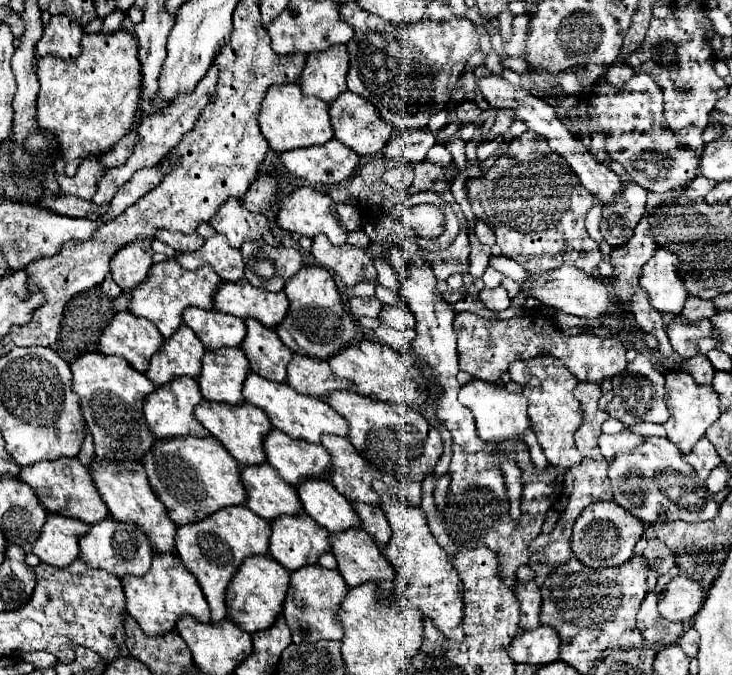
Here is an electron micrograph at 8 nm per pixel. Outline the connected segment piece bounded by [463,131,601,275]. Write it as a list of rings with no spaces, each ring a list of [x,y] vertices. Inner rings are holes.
[[[527,131],[525,135],[517,137],[517,143],[513,139],[507,151],[509,157],[499,157],[495,165],[489,169],[489,177],[465,179],[463,185],[467,191],[467,199],[471,203],[475,219],[485,223],[495,221],[493,225],[488,225],[496,232],[497,245],[501,247],[505,257],[517,261],[525,271],[539,275],[559,269],[561,265],[573,265],[585,273],[595,275],[597,265],[601,261],[601,251],[585,229],[585,215],[593,207],[595,199],[579,185],[579,179],[565,163],[565,159],[551,153],[553,151],[549,149],[547,141],[543,141],[543,137],[537,137],[535,133]],[[541,153],[549,153],[549,161],[525,163],[539,157]],[[513,157],[517,157],[519,161]],[[537,165],[541,171],[541,197],[535,197],[537,189],[533,189],[533,169],[537,169]],[[514,225],[517,225],[517,233],[511,235],[511,227]]]

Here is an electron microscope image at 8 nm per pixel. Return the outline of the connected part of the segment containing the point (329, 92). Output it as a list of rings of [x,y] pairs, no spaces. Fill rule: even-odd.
[[[333,45],[327,51],[311,53],[307,57],[305,69],[301,71],[297,83],[307,95],[315,95],[321,101],[335,101],[335,97],[347,91],[345,75],[349,69],[349,55],[345,45]]]

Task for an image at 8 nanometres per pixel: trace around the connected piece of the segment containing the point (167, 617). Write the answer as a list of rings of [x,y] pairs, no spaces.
[[[153,557],[147,577],[123,577],[123,591],[127,599],[127,613],[139,623],[143,633],[149,637],[163,637],[175,631],[175,625],[183,617],[193,617],[199,623],[209,621],[209,605],[197,585],[197,581],[183,569],[179,557]]]

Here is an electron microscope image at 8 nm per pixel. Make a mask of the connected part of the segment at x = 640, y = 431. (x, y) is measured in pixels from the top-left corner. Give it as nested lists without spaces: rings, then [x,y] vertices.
[[[637,423],[635,427],[629,427],[631,433],[637,433],[637,435],[643,435],[643,437],[649,437],[649,435],[665,435],[663,433],[663,427],[661,425],[655,425],[655,423]]]

